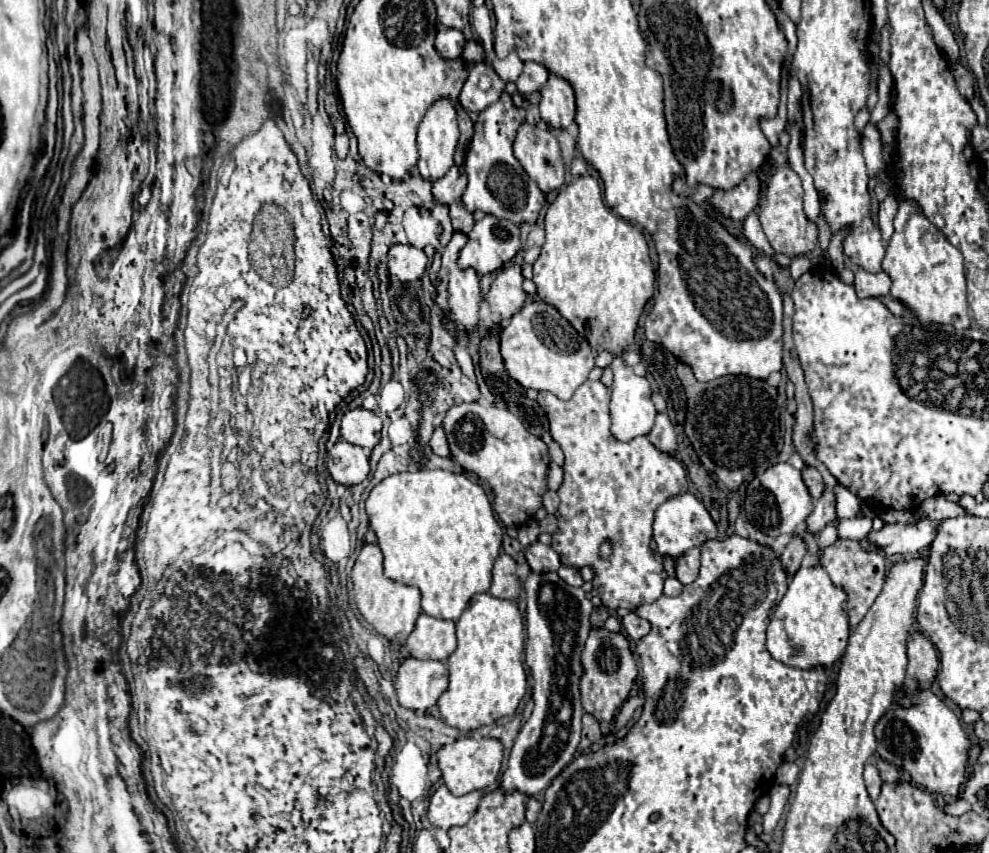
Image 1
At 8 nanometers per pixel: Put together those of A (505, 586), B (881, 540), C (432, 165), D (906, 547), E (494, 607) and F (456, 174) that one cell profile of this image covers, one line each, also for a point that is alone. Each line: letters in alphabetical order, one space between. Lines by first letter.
A
B D
C
E
F

